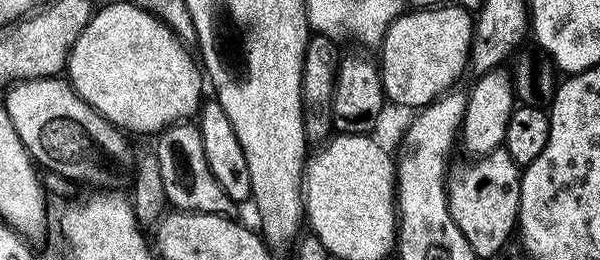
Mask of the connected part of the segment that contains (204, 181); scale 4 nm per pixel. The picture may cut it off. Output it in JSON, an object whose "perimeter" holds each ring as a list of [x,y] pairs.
{"perimeter":[[[192,121],[175,122],[166,126],[156,135],[155,153],[159,160],[159,176],[163,176],[166,203],[174,211],[191,214],[224,214],[232,215],[235,203],[215,180],[211,164],[207,164],[207,152],[203,152],[203,140],[200,129]]]}

